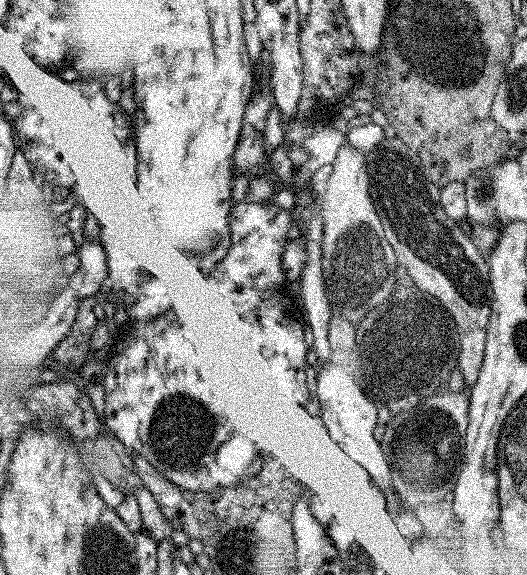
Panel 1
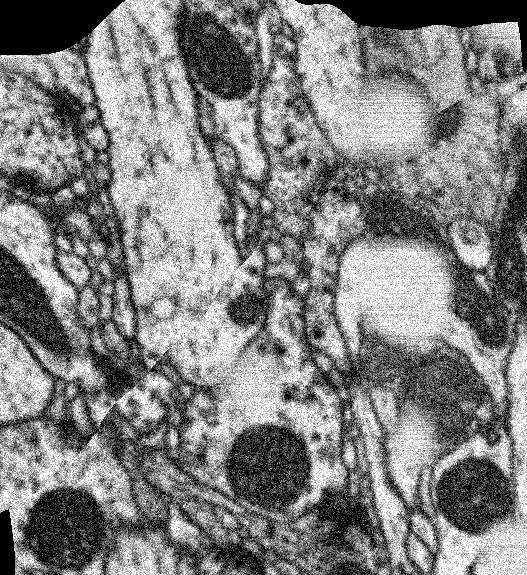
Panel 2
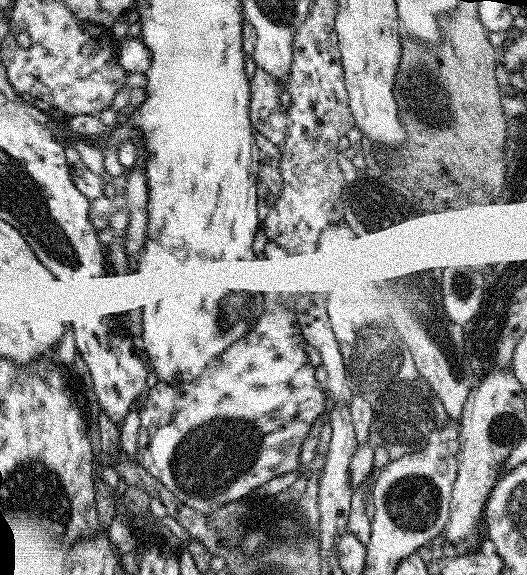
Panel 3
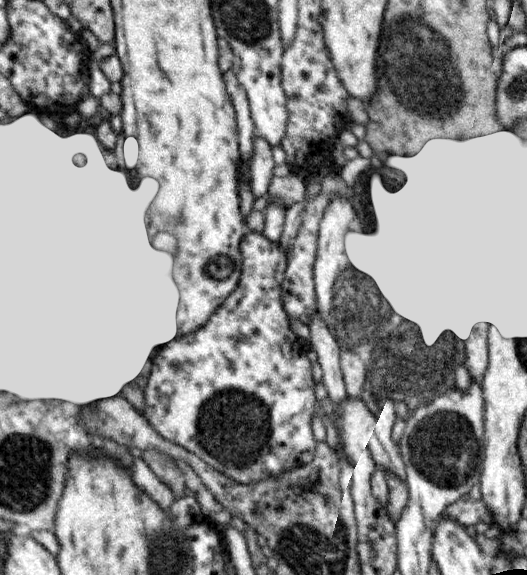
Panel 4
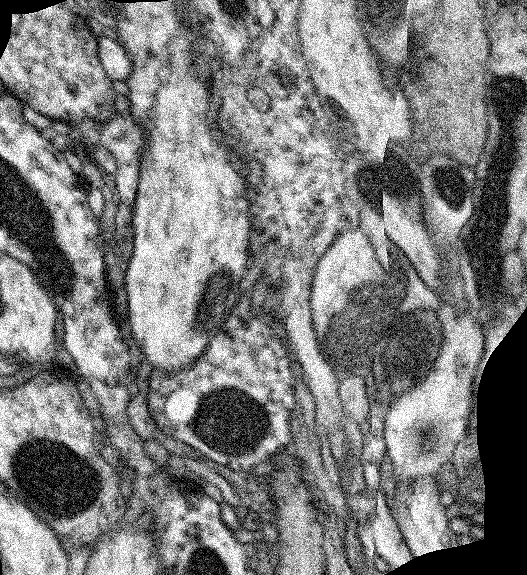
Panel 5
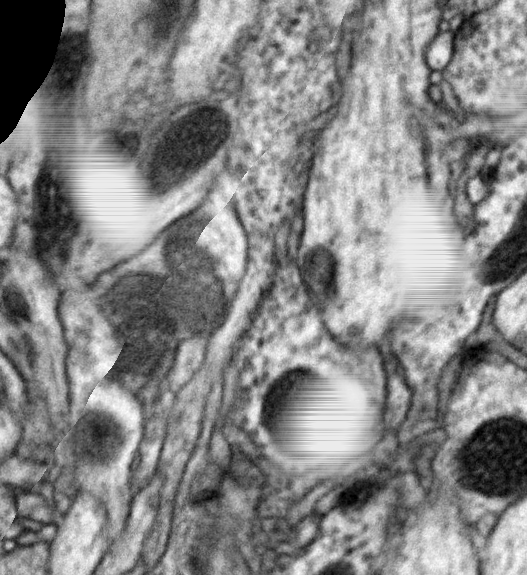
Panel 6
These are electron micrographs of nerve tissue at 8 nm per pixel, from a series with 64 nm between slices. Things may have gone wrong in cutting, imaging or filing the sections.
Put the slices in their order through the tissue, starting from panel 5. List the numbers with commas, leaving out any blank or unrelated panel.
5, 6, 3, 2, 4, 1

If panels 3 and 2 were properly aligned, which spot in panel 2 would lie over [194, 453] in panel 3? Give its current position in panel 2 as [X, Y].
[249, 462]

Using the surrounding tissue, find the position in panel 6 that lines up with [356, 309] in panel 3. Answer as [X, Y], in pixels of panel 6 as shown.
[217, 237]

